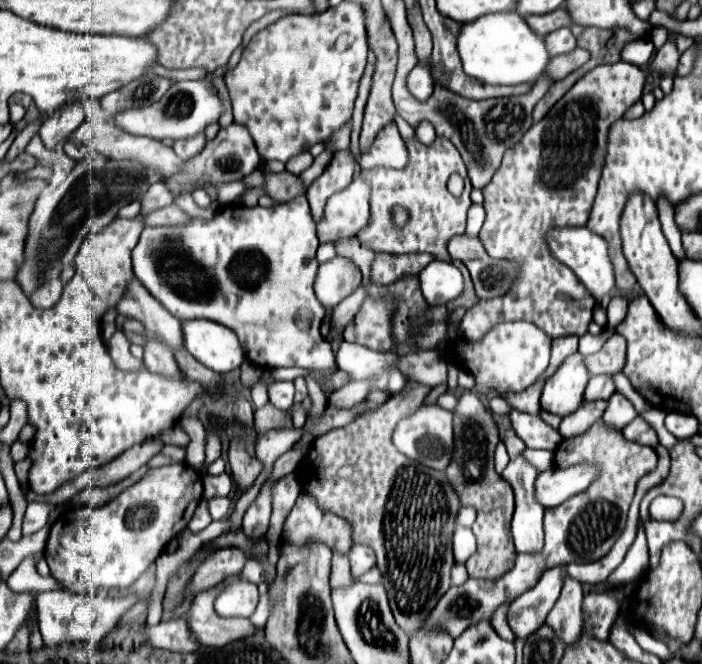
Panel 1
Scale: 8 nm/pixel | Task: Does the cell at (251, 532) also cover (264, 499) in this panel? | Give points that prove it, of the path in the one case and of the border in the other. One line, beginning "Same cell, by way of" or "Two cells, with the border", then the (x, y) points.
Same cell, by way of (258, 530)

